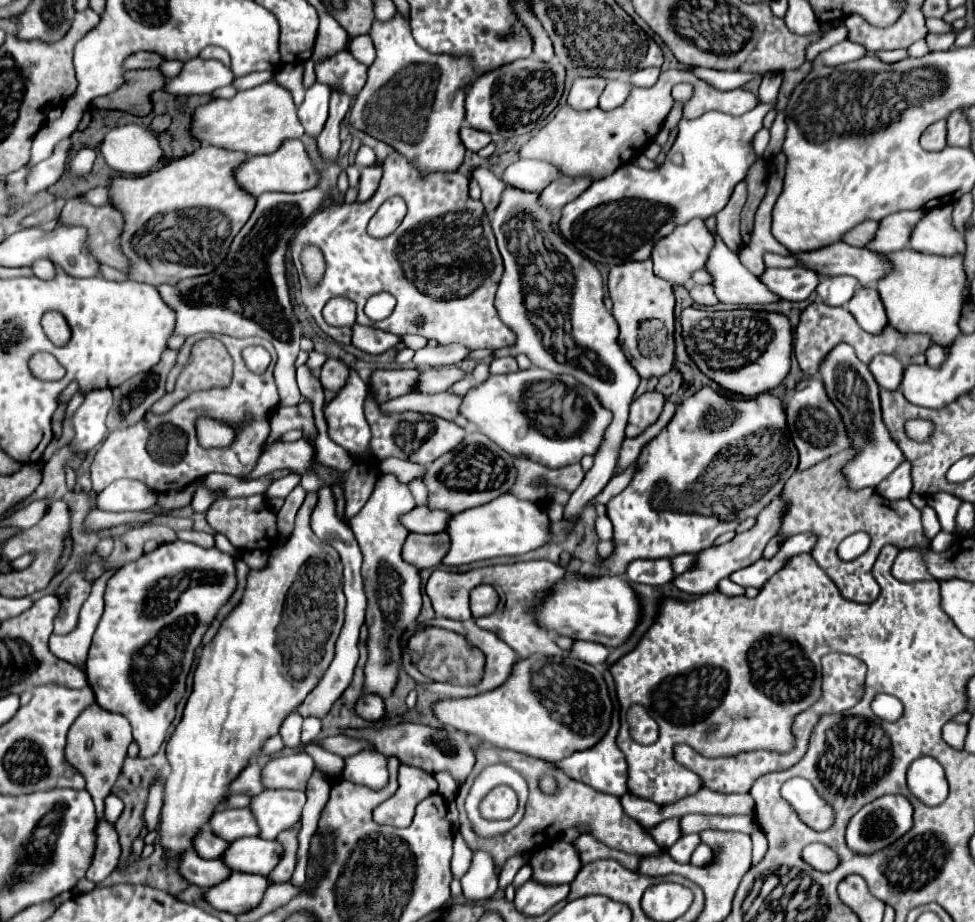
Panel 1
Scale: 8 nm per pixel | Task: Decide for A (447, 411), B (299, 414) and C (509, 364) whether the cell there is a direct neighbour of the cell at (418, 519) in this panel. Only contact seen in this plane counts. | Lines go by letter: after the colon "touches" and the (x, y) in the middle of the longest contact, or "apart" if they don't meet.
A: apart
B: apart
C: apart

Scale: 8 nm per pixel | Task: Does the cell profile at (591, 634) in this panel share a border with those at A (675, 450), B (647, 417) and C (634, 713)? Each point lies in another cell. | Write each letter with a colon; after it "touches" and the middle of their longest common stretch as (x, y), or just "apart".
A: touches (610, 575)
B: apart
C: apart

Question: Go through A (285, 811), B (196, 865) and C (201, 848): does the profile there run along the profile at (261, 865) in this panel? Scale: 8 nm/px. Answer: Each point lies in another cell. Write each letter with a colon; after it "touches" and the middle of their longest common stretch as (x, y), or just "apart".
A: touches (267, 839)
B: touches (227, 865)
C: touches (226, 850)

